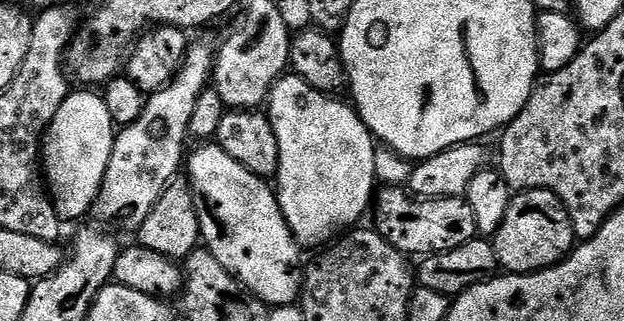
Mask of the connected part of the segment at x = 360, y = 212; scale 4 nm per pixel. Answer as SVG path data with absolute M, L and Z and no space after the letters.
M292 72L279 79L269 93L269 123L279 140L275 193L301 248L324 247L356 227L357 221L370 213L375 198L375 152L379 146L356 109L345 102L311 88L307 80Z

